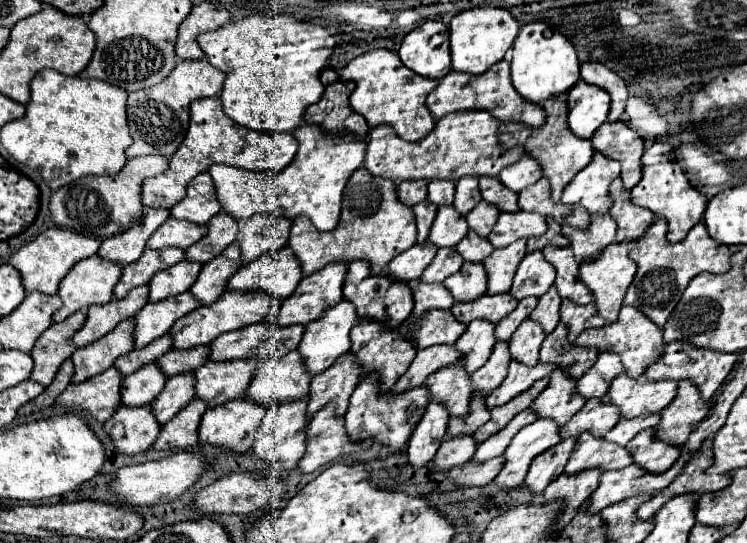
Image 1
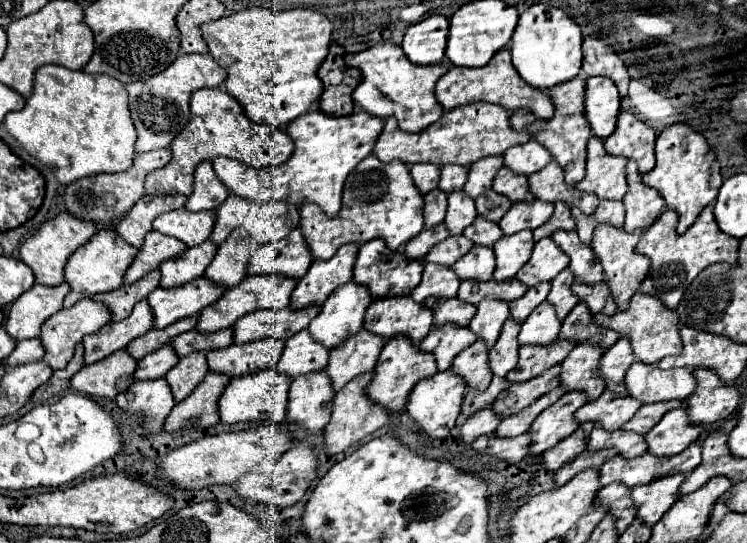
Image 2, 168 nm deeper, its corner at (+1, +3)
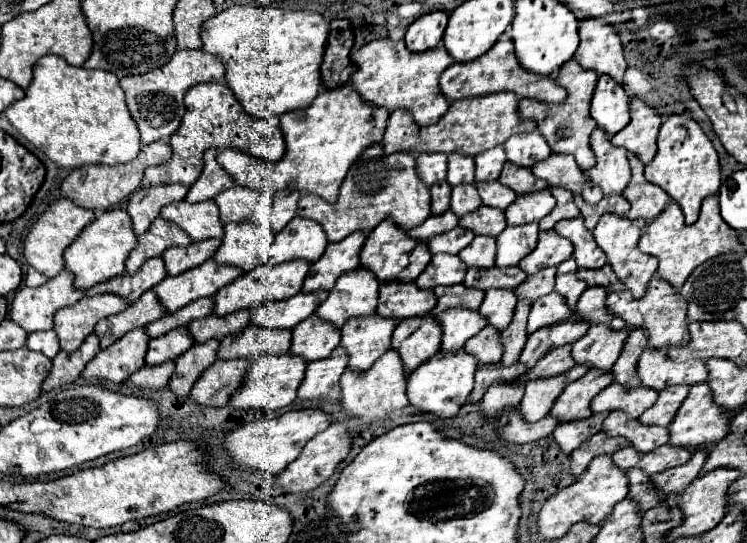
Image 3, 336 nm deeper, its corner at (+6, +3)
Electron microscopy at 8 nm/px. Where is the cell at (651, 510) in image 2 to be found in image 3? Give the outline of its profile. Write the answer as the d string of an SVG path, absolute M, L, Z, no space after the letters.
M696 451L688 459L688 463L652 475L652 481L654 481L656 489L660 491L660 495L662 497L668 497L670 493L684 491L698 477L698 473L702 471L702 465L704 465L706 457L708 457L706 451Z

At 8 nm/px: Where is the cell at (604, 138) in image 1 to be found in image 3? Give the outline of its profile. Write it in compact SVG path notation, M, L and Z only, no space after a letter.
M640 99L630 101L630 115L632 115L630 125L618 131L612 137L612 143L616 147L624 147L632 151L646 165L656 155L656 137L662 125L662 119L660 119L662 115L656 111L656 107Z

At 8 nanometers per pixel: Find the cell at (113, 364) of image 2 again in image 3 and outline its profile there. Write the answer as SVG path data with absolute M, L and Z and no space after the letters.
M146 327L128 331L108 349L102 349L82 371L84 379L108 379L114 383L126 381L136 369L144 365L144 355L148 349L148 333Z

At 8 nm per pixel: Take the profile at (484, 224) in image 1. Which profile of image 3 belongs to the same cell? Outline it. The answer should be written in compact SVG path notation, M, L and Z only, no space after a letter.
M480 181L480 183L476 183L476 189L478 189L484 205L498 207L498 209L506 209L518 197L516 193L512 193L512 189L508 189L500 181L490 181L490 183Z

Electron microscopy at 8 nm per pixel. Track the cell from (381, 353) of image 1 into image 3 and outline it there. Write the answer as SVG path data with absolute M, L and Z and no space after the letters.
M390 281L380 285L380 299L376 313L382 317L422 317L436 305L432 289L418 289L416 283Z

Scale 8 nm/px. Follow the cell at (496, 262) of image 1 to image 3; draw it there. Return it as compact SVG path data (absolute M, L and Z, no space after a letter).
M532 221L528 225L508 225L496 239L498 239L496 265L498 267L518 265L518 261L532 253L538 243L538 221Z

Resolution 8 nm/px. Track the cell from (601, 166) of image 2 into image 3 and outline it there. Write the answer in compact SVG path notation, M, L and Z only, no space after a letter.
M594 129L592 151L596 155L596 165L588 169L588 177L592 183L600 185L604 195L622 193L630 183L630 165L624 147L614 147L610 135L604 129Z

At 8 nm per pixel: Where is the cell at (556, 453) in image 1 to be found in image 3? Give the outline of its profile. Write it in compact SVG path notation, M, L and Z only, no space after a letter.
M594 413L590 419L580 419L580 421L564 421L556 427L554 439L562 447L564 453L572 453L576 447L580 447L588 437L592 437L596 431L602 429L602 421L606 419L604 413Z

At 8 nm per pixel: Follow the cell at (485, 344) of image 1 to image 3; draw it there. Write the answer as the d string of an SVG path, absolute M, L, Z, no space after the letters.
M488 289L478 311L488 319L490 325L496 325L500 331L504 331L514 317L516 303L518 299L514 289Z

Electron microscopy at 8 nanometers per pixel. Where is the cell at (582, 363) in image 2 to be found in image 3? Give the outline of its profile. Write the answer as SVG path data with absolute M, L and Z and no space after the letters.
M592 325L588 333L572 345L572 357L580 365L612 369L630 331L630 325L626 325L622 331L614 331L606 325Z

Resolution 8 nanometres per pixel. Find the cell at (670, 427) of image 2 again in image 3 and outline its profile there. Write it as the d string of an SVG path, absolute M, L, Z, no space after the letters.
M696 383L690 387L690 395L688 401L684 401L684 405L680 407L680 413L676 413L672 425L670 425L670 443L672 445L680 445L680 447L700 447L706 443L716 443L722 437L726 437L726 433L730 431L730 411L722 409L720 405L714 403L712 397L712 389L708 387L708 383Z

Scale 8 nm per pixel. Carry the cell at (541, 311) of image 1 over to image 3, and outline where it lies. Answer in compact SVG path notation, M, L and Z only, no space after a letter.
M570 257L570 259L566 259L564 263L558 265L558 273L556 273L556 291L566 297L566 303L572 311L576 309L580 295L588 287L586 281L576 277L576 271L578 271L578 265L576 265L574 257Z

